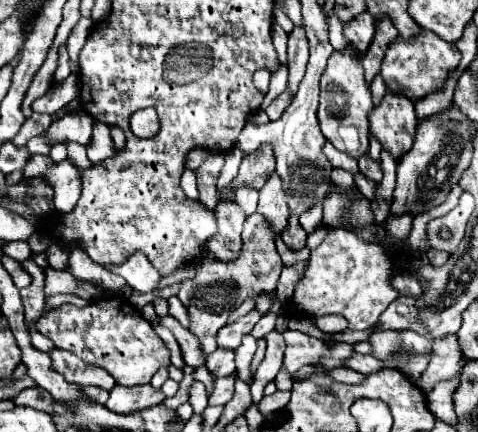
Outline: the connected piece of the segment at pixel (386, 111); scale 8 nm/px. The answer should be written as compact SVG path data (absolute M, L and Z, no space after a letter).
M386 93L382 103L370 113L370 135L396 161L412 149L418 119L414 105L396 93Z

